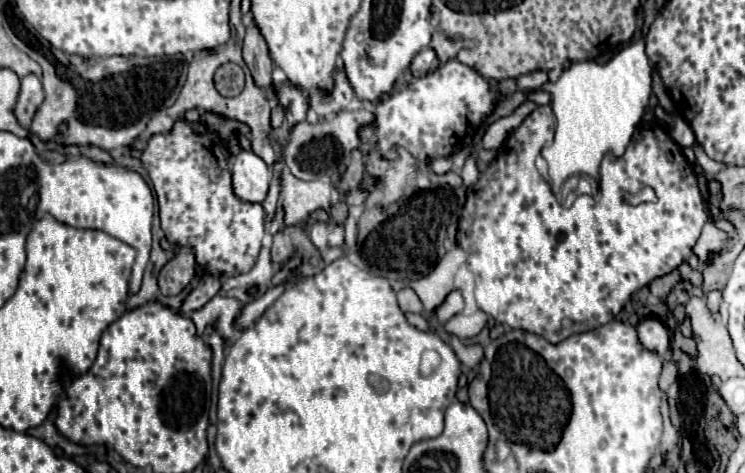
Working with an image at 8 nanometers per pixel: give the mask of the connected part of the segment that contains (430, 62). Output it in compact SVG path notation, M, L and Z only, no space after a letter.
M425 48L425 50L421 50L421 52L413 58L409 70L411 70L413 76L425 76L425 74L429 74L431 70L435 70L437 66L439 66L439 60L437 60L435 52L429 50L429 48Z

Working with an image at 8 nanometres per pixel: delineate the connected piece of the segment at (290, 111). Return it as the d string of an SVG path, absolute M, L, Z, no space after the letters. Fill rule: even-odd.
M273 84L273 90L275 90L275 94L277 94L279 104L285 108L289 126L293 126L293 124L305 120L307 108L309 108L309 98L303 94L303 90L301 90L299 86Z

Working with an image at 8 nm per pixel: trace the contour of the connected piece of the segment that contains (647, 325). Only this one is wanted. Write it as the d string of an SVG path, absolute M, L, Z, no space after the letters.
M647 318L639 322L637 332L639 332L639 342L647 350L655 350L659 354L665 354L669 350L669 332L661 320Z

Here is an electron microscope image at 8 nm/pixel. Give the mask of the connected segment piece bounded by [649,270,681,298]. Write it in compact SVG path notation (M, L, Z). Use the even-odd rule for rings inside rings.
M673 270L671 274L665 274L665 276L657 278L657 280L653 280L653 282L649 284L649 290L651 290L653 296L665 298L679 282L681 282L681 274L679 274L679 270Z

